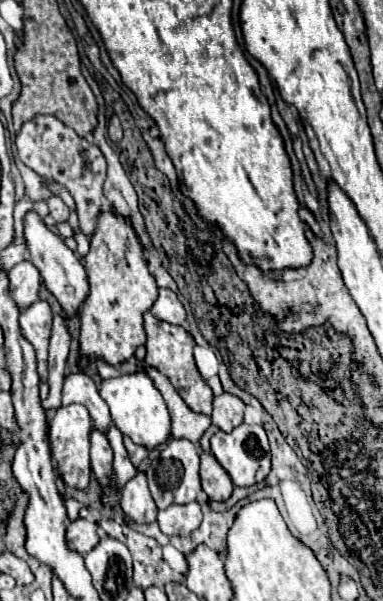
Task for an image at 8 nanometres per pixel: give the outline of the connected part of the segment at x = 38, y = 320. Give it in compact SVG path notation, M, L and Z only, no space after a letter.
M41 299L35 301L31 307L27 307L19 317L23 335L35 347L41 381L47 379L47 347L49 347L49 333L51 333L51 317L53 315L47 301L41 301Z

